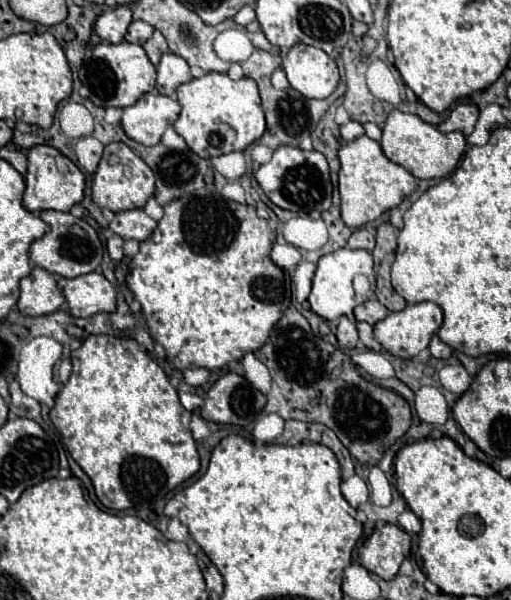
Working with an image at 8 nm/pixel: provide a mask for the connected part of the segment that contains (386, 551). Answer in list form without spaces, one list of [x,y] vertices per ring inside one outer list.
[[[393,523],[379,525],[373,535],[359,547],[359,563],[379,575],[381,579],[393,579],[403,559],[411,551],[411,537]]]

